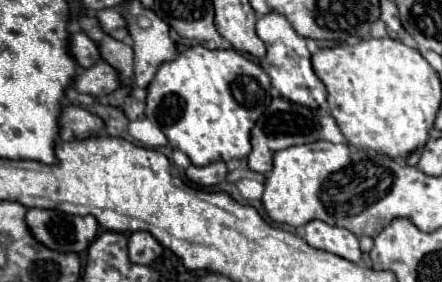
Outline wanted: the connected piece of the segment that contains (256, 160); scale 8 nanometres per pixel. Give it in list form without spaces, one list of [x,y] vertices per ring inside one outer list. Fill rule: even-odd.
[[[277,98],[269,104],[269,108],[265,110],[265,114],[255,122],[253,130],[251,130],[251,154],[249,154],[249,168],[253,172],[269,172],[271,170],[271,156],[277,150],[295,146],[295,144],[307,144],[307,142],[315,142],[319,138],[319,118],[317,112],[311,108],[303,108],[299,104],[291,104],[289,100]]]

